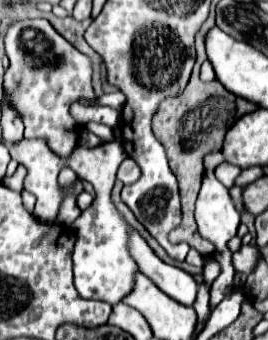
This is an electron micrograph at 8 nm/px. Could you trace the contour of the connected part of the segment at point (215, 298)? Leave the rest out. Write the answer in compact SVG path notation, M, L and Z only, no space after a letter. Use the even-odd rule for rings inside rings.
M229 248L227 250L217 250L221 256L215 256L219 262L221 262L221 274L219 278L213 282L211 286L211 306L215 308L227 292L233 290L233 276L235 276L235 270L231 266L231 256L229 256Z

